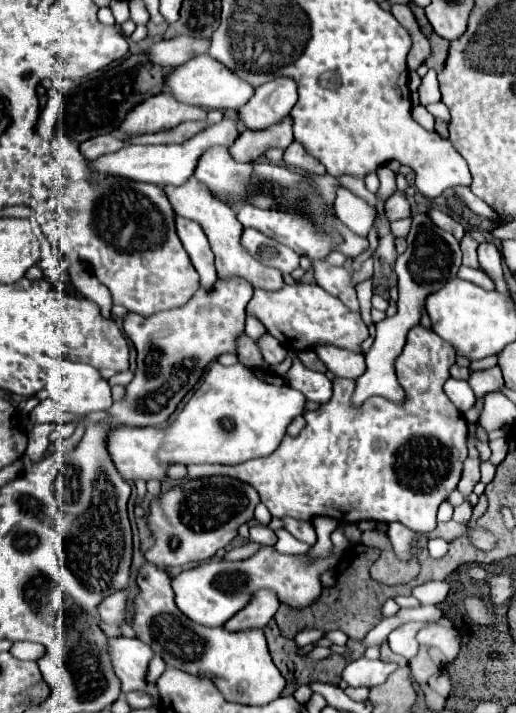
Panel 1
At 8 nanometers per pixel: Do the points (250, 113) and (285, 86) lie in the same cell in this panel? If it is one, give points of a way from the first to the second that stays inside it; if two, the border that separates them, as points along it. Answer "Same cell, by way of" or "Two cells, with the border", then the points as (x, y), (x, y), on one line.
Same cell, by way of (268, 89)

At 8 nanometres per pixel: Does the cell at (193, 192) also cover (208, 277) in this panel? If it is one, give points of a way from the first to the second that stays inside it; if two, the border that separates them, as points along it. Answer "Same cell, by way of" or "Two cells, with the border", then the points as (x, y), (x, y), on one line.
Two cells, with the border (176, 215), (194, 220), (201, 226), (213, 251), (218, 277)

